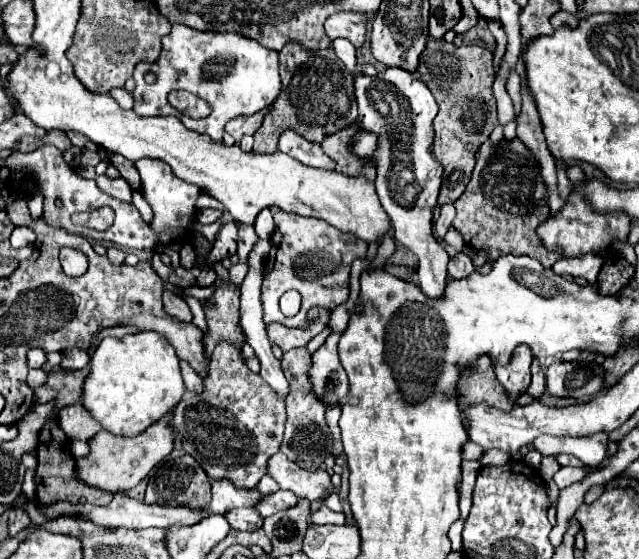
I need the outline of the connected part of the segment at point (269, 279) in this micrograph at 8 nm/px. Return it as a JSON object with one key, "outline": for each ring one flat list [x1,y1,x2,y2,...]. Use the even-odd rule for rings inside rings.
{"outline":[[272,207,272,217,276,221,276,231,272,235,272,251,264,265,264,281,262,281,262,307,264,307,264,323,282,323,286,327,304,327,306,311,312,305,324,305,328,309,336,309,344,301,348,301,348,275,354,259,366,259,368,245,364,241,352,241,350,233,340,233,332,229,326,221,314,217,300,217,294,213,286,213,278,207],[288,289,296,289,302,295,302,307,296,317,286,317,278,309,278,299]]}

